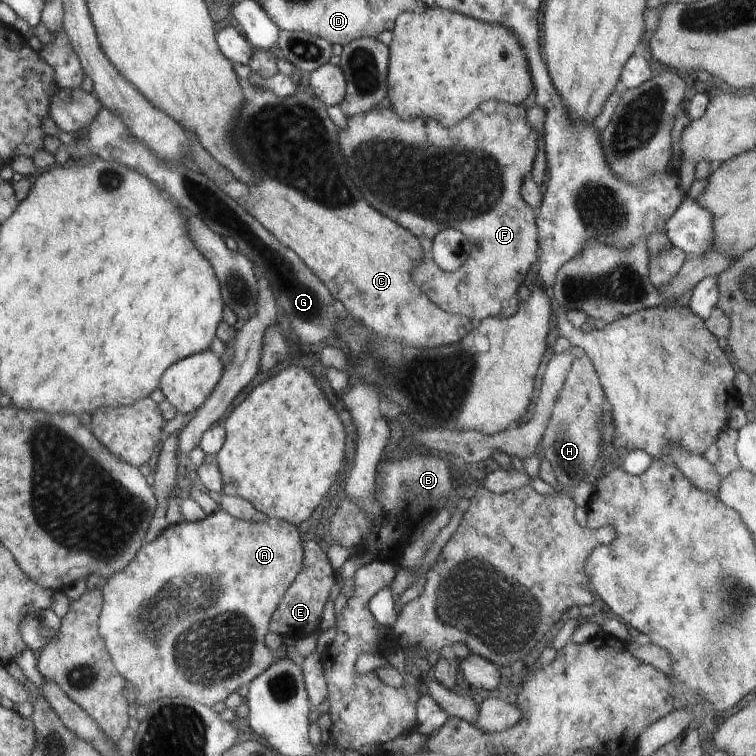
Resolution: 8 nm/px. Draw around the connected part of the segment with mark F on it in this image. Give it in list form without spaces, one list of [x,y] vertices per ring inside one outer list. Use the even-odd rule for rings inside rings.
[[[487,100],[456,126],[446,128],[430,118],[402,120],[385,103],[366,113],[348,116],[345,128],[337,129],[338,146],[346,162],[348,176],[354,181],[354,186],[360,189],[364,200],[380,214],[412,232],[420,242],[424,264],[412,270],[412,280],[416,286],[442,310],[471,319],[475,325],[484,318],[508,318],[516,314],[520,302],[518,288],[530,266],[536,262],[539,249],[536,210],[524,202],[521,194],[522,180],[531,174],[536,152],[539,151],[536,130],[528,124],[524,106]],[[438,228],[460,230],[468,238],[471,247],[468,260],[454,276],[433,262],[430,248]]]

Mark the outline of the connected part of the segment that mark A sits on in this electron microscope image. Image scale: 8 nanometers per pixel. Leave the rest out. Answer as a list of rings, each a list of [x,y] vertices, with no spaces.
[[[222,509],[206,515],[202,520],[168,525],[154,542],[144,543],[144,546],[136,552],[136,558],[124,570],[120,570],[118,574],[109,578],[101,590],[103,603],[98,621],[98,632],[120,676],[123,676],[126,682],[132,682],[144,700],[154,700],[160,696],[186,697],[209,707],[214,706],[216,702],[224,702],[241,686],[250,684],[277,660],[274,654],[271,654],[270,647],[266,646],[265,636],[268,634],[274,611],[278,608],[286,590],[294,582],[296,575],[302,570],[304,560],[302,540],[299,527],[291,525],[286,520],[268,517],[266,522],[250,522],[250,520],[240,520],[240,518],[230,516]]]

